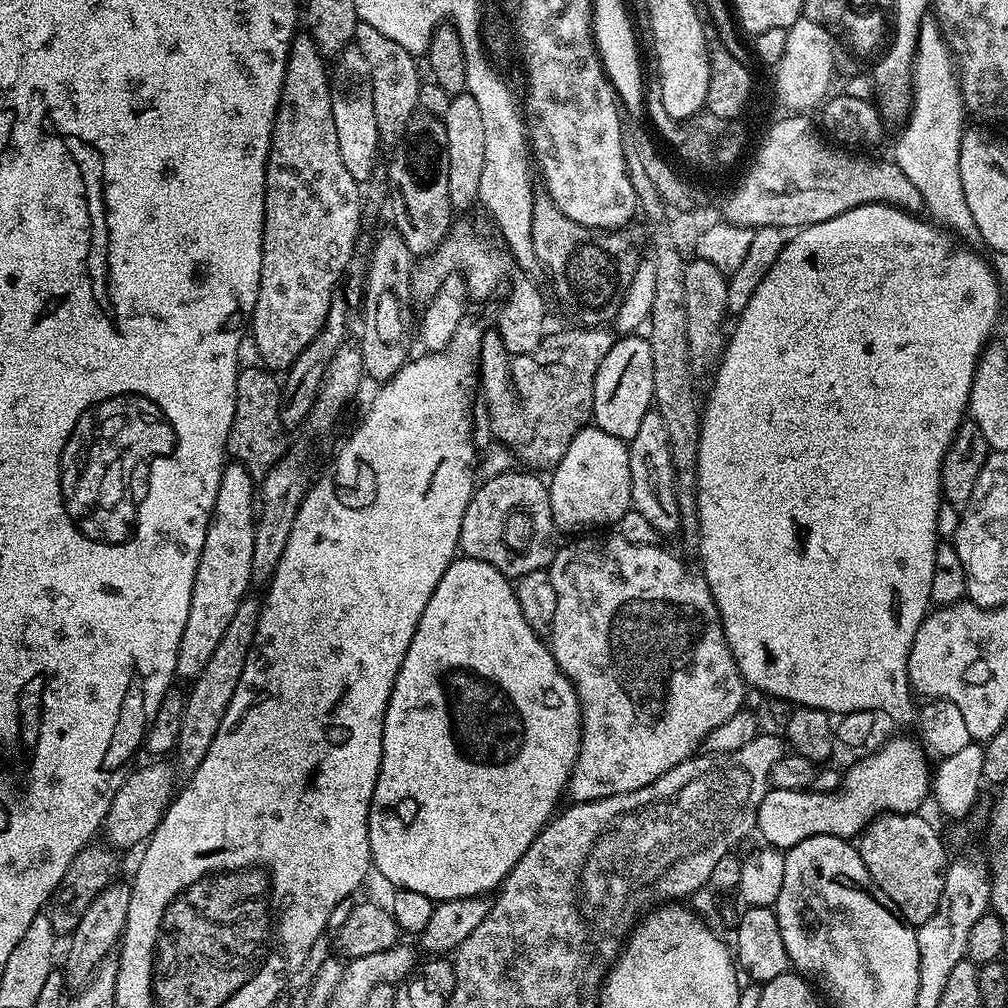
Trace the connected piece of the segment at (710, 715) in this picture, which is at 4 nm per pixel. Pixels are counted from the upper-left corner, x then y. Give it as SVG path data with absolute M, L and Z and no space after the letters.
M619 534L612 536L592 536L589 540L576 540L565 548L555 549L552 562L546 571L554 590L558 594L558 606L554 606L554 622L550 633L550 647L558 666L574 686L576 697L580 699L580 756L568 780L567 795L575 803L590 802L610 798L614 794L626 794L654 782L674 766L689 759L696 748L707 741L708 735L726 718L741 711L746 693L746 685L740 674L740 667L732 657L730 646L726 642L724 627L718 614L718 606L710 594L710 586L699 571L691 572L685 561L675 552L667 552L659 543L635 544L626 542Z

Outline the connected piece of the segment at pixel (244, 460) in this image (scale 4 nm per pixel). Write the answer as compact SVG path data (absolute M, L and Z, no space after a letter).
M263 366L241 367L236 373L236 405L234 422L230 426L227 451L232 452L237 461L243 464L253 477L263 477L286 455L284 436L286 429L280 421L280 393L282 384L275 380L273 373Z

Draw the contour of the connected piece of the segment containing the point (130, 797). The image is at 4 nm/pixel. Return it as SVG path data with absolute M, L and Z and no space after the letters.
M156 758L151 762L153 764L144 764L132 773L129 771L120 783L120 789L114 794L114 802L110 802L110 810L102 825L102 836L109 840L107 843L113 849L139 849L152 837L154 830L160 825L161 818L164 817L164 811L174 799L178 776L173 765L164 758Z

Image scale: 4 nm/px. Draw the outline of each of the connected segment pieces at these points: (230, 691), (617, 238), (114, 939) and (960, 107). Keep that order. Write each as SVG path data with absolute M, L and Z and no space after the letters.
M249 594L234 610L234 618L230 618L230 626L226 626L226 634L222 634L222 642L214 654L210 654L210 662L206 662L195 680L191 681L192 693L187 693L184 702L182 730L178 734L178 742L174 749L174 768L181 777L193 776L202 766L202 758L206 758L206 750L210 750L210 742L214 742L214 734L218 734L218 726L222 726L222 718L226 714L226 706L230 706L230 698L234 698L234 690L238 690L238 682L242 678L242 666L246 666L246 658L252 649L254 634L260 617L261 601Z
M540 190L532 197L532 237L536 243L536 258L542 265L548 267L552 280L556 283L556 300L573 316L573 321L584 326L597 326L615 321L622 302L628 296L630 286L636 277L642 256L636 253L636 248L624 237L620 230L605 230L603 228L587 228L581 224L570 222L558 206Z
M109 882L87 906L76 928L71 932L68 953L64 956L63 983L69 989L72 987L72 990L79 990L86 987L94 978L98 966L102 966L102 962L113 955L114 949L121 943L124 935L124 927L130 914L131 897L131 883Z
M925 18L920 23L916 61L912 64L912 107L903 125L905 128L896 140L894 161L914 182L924 199L924 208L929 212L927 215L937 225L957 237L965 236L960 237L965 241L975 241L980 231L974 222L974 214L970 214L970 206L966 206L966 194L962 194L962 174L958 170L960 143L966 127L964 116L966 109L960 93L955 59L944 35L940 33L939 23L935 19Z

